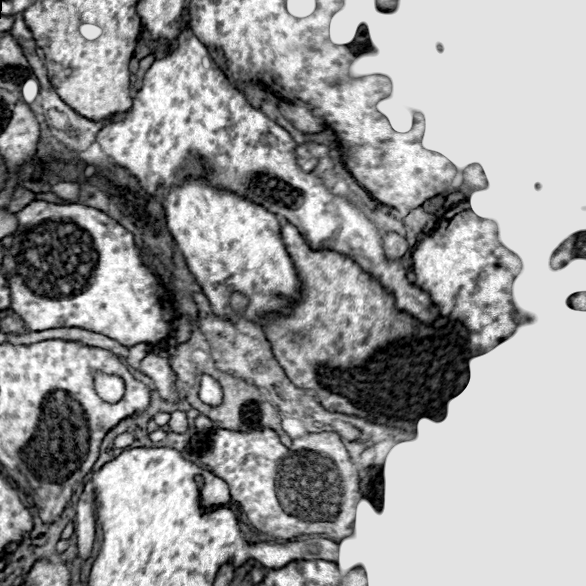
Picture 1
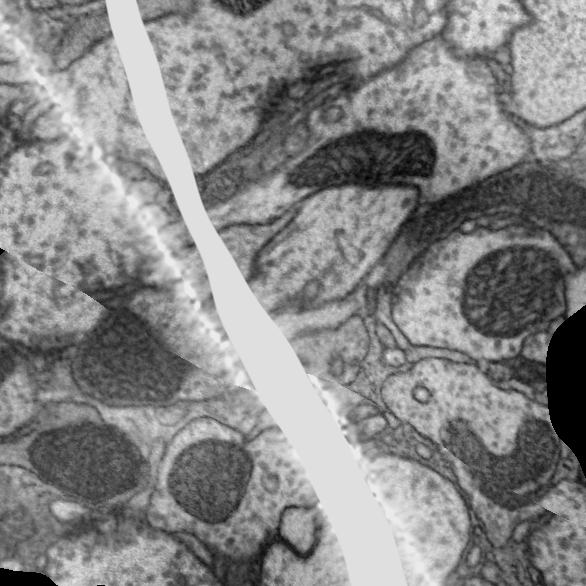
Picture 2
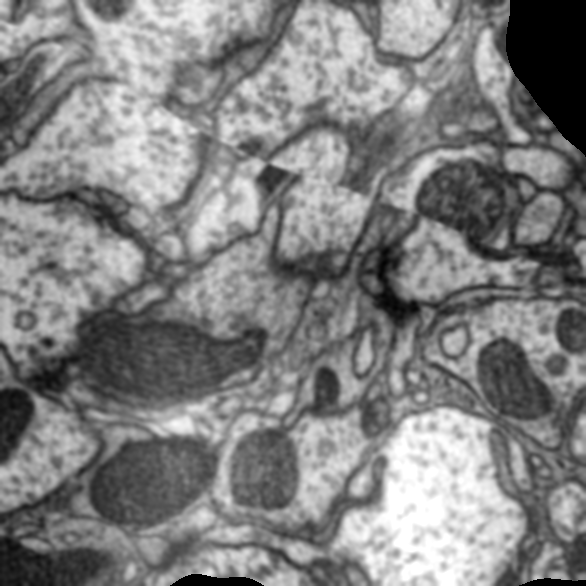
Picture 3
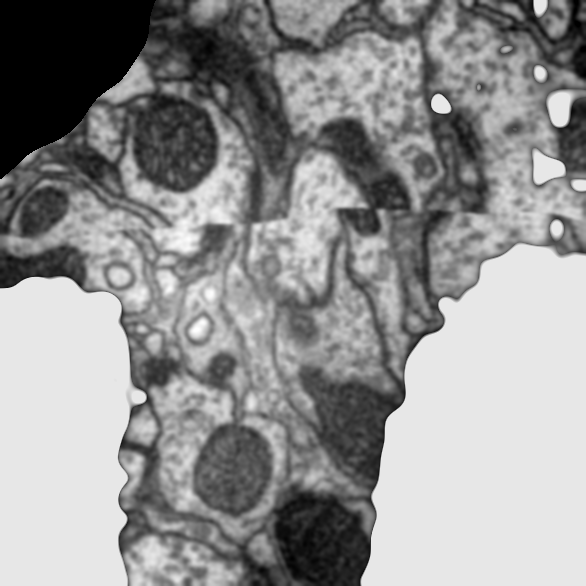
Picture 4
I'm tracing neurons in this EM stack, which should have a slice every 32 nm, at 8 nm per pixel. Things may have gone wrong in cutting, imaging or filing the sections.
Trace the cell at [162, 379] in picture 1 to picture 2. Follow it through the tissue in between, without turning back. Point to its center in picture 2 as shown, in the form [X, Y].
[395, 358]

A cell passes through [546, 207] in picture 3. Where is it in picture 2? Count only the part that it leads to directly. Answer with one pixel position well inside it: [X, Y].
[542, 348]

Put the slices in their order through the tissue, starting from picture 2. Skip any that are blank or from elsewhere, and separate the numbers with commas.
2, 4, 1, 3

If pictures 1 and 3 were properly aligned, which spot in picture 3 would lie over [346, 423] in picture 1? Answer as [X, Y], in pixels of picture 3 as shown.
[227, 400]

